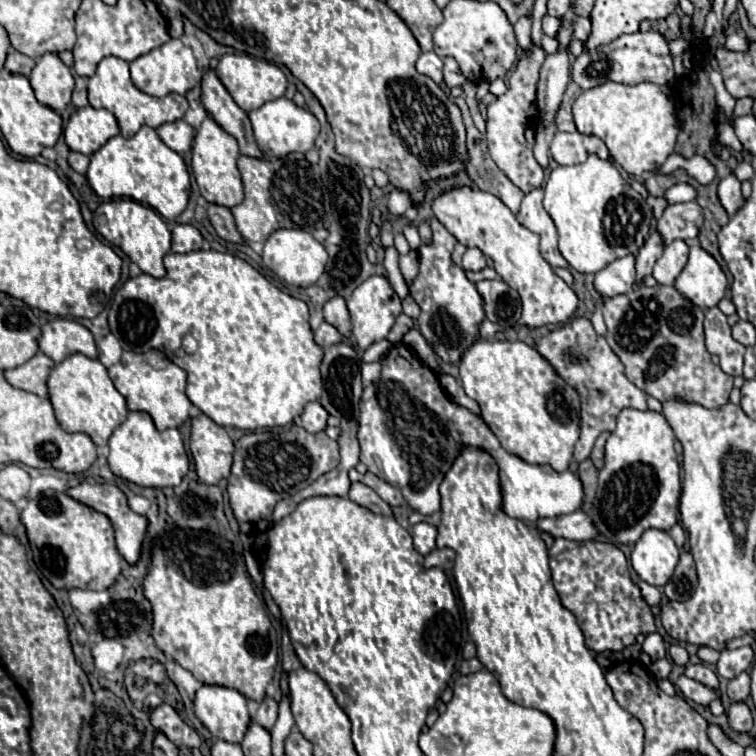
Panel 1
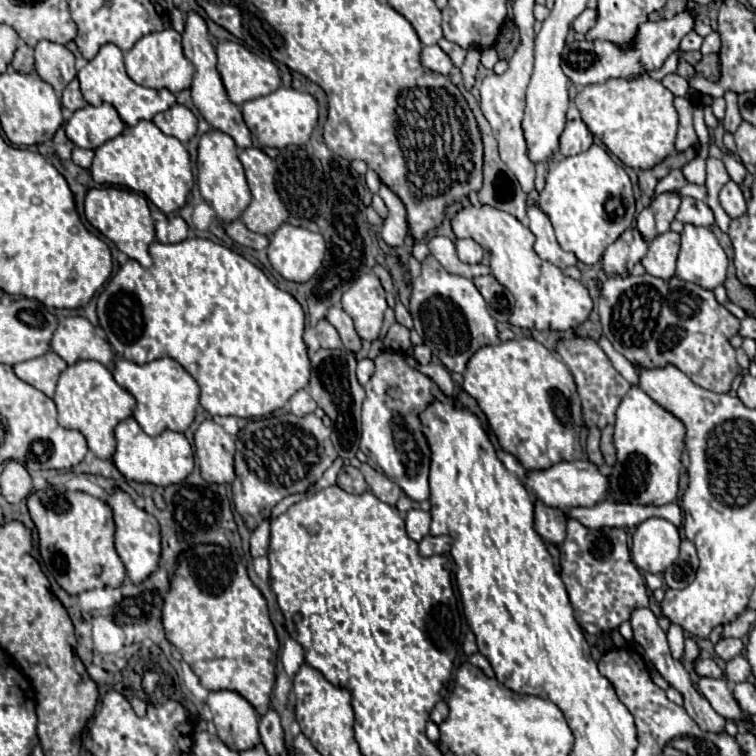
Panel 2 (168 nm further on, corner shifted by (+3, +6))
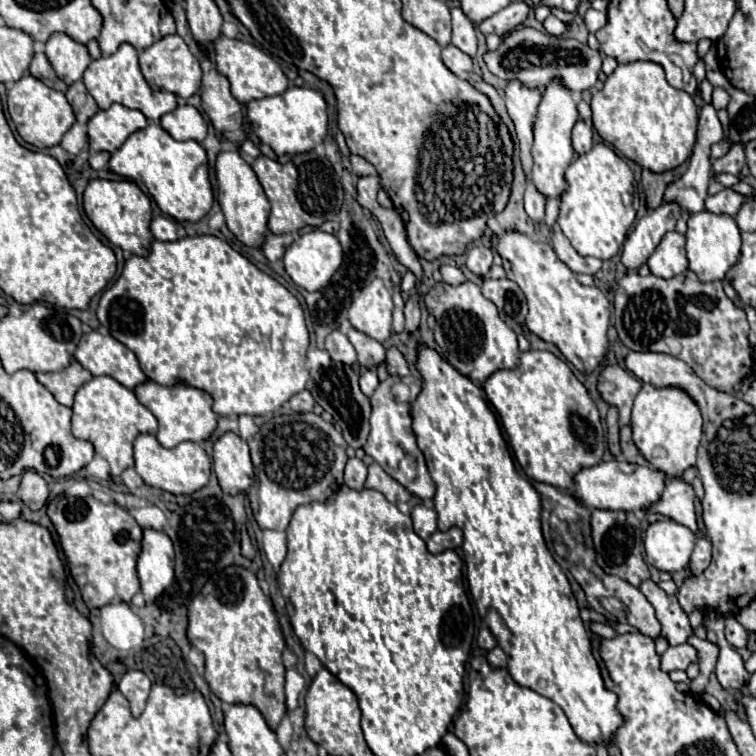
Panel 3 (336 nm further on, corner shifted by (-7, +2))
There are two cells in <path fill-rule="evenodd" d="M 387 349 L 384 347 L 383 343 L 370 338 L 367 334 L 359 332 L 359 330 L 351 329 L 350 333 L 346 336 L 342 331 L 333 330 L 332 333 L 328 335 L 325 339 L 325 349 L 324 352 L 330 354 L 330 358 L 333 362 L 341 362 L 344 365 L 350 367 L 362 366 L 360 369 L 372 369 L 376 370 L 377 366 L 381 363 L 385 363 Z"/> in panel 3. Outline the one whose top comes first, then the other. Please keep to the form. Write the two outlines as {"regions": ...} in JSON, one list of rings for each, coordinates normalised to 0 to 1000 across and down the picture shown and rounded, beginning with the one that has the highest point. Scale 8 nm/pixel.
{"regions":[[[[440,437],[430,448],[429,466],[437,468],[440,479],[468,485],[472,481],[472,467],[460,446],[448,437]]],[[[464,435],[459,446],[471,463],[474,487],[497,489],[499,484],[509,480],[512,462],[507,454],[470,435]]]]}

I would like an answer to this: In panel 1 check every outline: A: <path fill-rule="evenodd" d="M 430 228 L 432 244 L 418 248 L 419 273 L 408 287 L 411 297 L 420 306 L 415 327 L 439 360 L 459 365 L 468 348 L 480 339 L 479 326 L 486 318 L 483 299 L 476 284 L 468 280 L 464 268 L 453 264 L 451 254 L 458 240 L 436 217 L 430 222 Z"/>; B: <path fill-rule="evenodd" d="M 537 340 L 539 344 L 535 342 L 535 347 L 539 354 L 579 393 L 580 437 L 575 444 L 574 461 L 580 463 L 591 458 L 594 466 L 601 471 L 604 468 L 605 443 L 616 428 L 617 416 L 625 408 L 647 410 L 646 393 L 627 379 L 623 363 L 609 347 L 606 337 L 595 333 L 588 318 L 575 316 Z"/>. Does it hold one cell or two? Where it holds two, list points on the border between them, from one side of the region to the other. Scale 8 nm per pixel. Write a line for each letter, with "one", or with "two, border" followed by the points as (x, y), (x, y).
A: one
B: two, border (609, 433), (606, 430), (603, 431), (595, 439), (589, 454), (590, 457)

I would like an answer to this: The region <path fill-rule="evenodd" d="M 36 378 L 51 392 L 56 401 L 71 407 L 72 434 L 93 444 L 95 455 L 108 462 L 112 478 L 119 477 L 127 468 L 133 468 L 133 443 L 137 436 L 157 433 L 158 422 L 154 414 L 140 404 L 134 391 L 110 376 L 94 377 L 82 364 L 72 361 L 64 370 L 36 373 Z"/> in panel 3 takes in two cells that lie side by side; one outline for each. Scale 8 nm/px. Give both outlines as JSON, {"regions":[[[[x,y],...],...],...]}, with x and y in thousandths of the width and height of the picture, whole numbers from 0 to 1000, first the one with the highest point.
{"regions":[[[[102,478],[77,492],[48,493],[48,500],[83,537],[95,538],[101,517],[124,500],[122,493]]],[[[127,497],[111,507],[101,517],[94,541],[95,574],[123,587],[126,602],[143,611],[148,632],[157,631],[168,619],[176,619],[176,586],[181,577],[208,573],[209,558],[204,548],[185,534],[177,517],[146,497]]]]}

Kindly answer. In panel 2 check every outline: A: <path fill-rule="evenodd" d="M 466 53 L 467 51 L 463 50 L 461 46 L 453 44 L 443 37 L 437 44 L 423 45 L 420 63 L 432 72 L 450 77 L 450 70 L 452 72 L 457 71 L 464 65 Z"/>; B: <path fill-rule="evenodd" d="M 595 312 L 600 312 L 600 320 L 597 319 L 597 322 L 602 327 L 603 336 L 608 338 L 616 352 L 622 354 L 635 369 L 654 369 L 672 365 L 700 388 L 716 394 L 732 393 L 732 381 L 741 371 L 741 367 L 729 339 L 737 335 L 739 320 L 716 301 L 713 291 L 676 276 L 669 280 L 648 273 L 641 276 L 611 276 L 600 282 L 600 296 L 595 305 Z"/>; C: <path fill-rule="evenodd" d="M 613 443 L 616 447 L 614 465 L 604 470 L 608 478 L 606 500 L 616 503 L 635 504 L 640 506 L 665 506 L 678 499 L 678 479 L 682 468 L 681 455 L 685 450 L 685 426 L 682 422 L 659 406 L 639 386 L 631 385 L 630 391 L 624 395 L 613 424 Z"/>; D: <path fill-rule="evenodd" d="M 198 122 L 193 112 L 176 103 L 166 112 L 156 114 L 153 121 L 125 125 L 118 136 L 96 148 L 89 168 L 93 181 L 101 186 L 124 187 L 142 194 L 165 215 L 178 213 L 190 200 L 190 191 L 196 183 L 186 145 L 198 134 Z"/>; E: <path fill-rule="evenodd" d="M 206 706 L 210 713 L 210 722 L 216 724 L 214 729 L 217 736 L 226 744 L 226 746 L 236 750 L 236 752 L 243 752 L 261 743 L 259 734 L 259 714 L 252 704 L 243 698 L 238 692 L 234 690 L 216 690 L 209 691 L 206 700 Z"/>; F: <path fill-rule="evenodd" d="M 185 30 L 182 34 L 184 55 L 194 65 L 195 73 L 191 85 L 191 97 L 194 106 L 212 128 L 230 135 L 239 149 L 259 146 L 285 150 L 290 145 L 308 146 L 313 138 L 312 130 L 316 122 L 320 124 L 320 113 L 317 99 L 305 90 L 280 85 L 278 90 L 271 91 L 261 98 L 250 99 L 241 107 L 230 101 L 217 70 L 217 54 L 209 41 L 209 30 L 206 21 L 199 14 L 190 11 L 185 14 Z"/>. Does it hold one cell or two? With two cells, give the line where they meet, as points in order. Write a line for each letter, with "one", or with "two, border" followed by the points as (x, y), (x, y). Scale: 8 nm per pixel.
A: two, border (437, 44), (447, 55), (454, 69)
B: one
C: one
D: two, border (153, 120), (153, 123), (158, 128), (168, 135), (173, 135), (185, 146)
E: one
F: two, border (241, 107), (240, 111), (243, 121), (255, 143)

